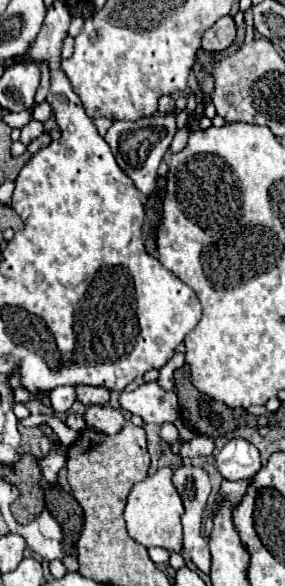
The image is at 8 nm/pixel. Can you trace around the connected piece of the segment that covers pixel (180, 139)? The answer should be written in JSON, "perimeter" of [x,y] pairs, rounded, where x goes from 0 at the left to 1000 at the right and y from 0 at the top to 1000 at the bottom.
{"perimeter":[[[646,217],[646,220],[632,220],[632,224],[611,230],[611,237],[604,237],[596,258],[604,258],[604,261],[618,261],[618,258],[639,258],[639,254],[646,254],[646,247],[653,247],[653,241],[660,241],[660,234],[667,234],[667,217]]]}

